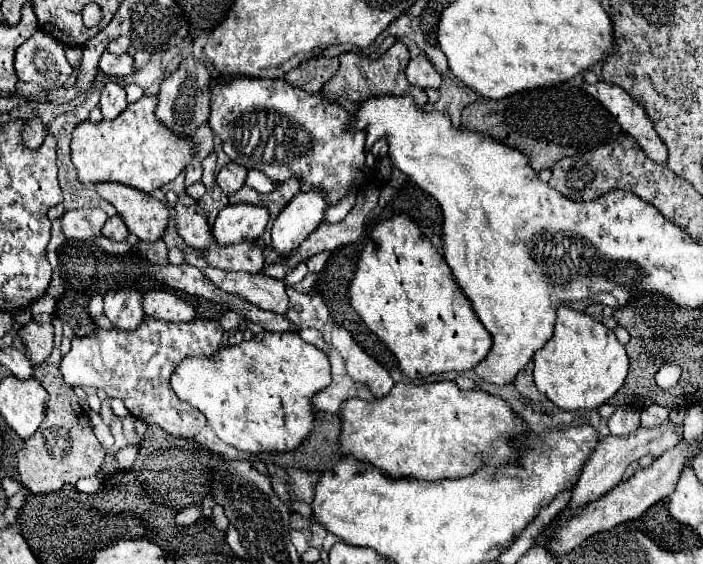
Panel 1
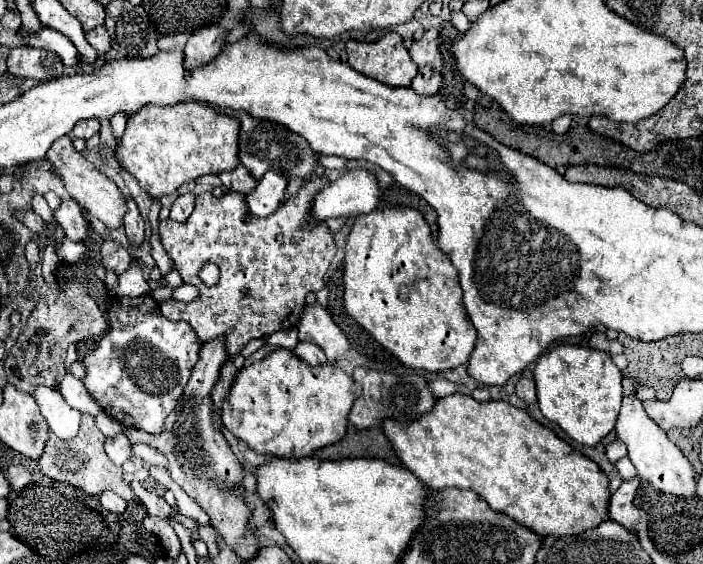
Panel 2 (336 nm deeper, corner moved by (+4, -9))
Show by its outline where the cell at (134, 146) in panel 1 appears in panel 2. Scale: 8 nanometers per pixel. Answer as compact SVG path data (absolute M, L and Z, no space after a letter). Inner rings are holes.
M199 101L145 105L127 119L127 129L115 147L115 159L121 169L137 179L143 193L161 199L205 173L233 171L239 165L237 135L239 123L233 117L221 115Z

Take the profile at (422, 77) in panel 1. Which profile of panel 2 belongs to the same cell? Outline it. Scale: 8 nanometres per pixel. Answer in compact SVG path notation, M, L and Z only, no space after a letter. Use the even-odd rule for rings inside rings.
M429 29L429 31L425 31L425 35L419 41L413 41L409 55L417 67L433 65L433 69L437 69L437 73L441 73L443 59L439 53L439 29Z

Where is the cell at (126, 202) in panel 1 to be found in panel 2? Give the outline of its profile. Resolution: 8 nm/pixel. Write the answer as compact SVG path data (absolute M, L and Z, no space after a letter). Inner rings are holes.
M59 137L51 149L45 155L47 161L51 161L51 165L57 169L59 177L63 179L67 191L71 193L71 197L83 207L87 209L93 217L97 217L101 223L105 223L109 229L117 229L123 225L123 217L125 217L125 209L127 209L127 201L125 195L121 193L121 189L117 187L117 183L109 177L105 177L101 171L97 171L93 167L93 163L89 163L85 157L81 157L81 153L75 151L71 137Z

